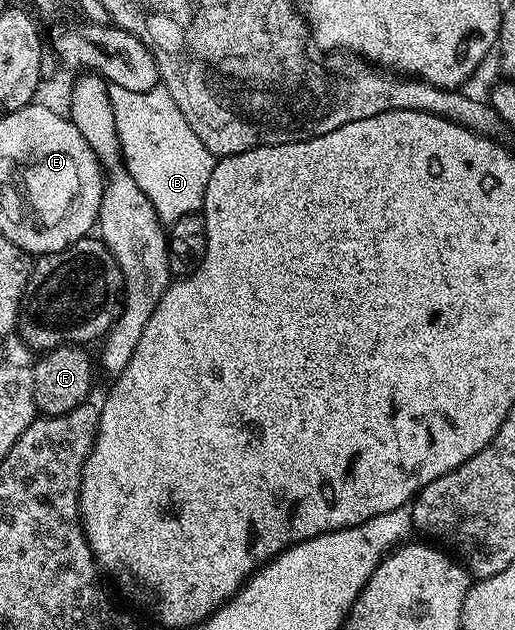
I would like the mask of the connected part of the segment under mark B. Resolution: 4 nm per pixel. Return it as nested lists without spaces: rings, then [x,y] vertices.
[[[112,84],[109,89],[122,162],[136,186],[152,202],[158,219],[169,226],[180,218],[195,215],[204,202],[216,157],[196,138],[196,130],[188,126],[188,118],[180,114],[180,106],[172,102],[172,94],[166,88],[159,86],[137,92]]]

